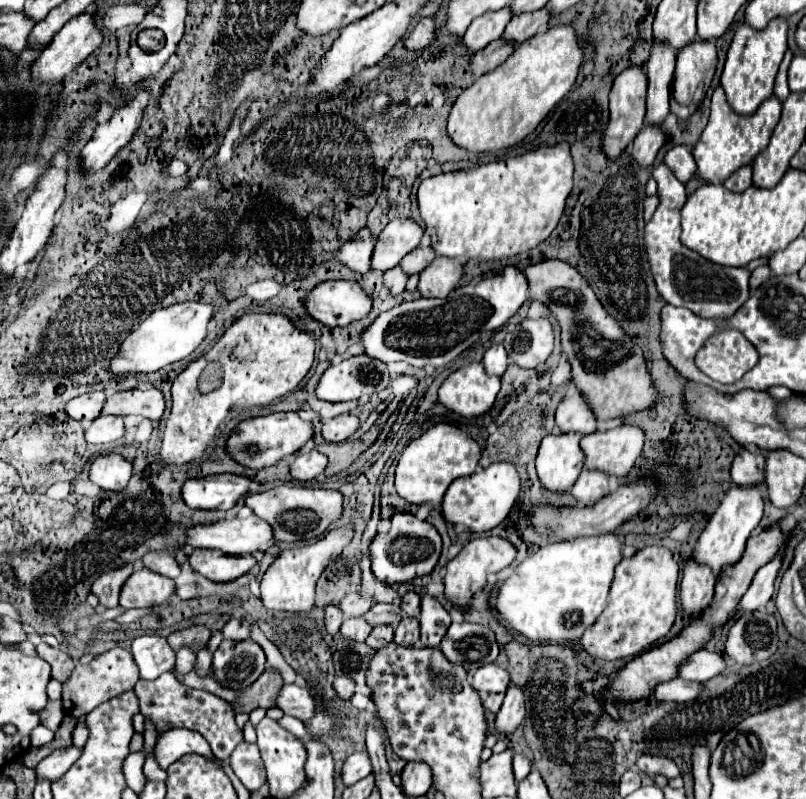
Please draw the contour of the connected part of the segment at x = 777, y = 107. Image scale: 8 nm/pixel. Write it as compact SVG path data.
M718 87L712 95L708 125L692 149L694 161L698 165L698 177L702 177L706 183L714 183L714 179L724 183L736 169L750 165L754 157L760 151L764 151L764 147L768 145L772 131L780 119L780 111L782 111L782 103L772 95L758 107L754 115L736 115L728 107L722 87Z

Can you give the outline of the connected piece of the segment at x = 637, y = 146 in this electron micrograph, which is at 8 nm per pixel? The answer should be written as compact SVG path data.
M646 125L640 129L640 133L634 139L634 147L632 147L632 157L638 165L648 167L654 163L656 153L660 151L660 147L666 143L666 133L660 125Z

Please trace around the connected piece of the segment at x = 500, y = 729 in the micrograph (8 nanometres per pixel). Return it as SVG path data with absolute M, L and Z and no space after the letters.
M510 685L508 691L506 691L506 697L504 697L504 703L502 703L500 711L496 713L496 721L494 721L496 733L508 737L524 721L524 715L526 715L524 693L522 693L520 687Z

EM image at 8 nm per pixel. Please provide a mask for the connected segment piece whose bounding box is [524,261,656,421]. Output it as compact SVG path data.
M542 261L526 267L524 275L528 279L530 301L544 301L552 315L558 319L562 329L562 353L566 353L566 359L572 367L572 383L576 385L584 401L590 405L598 421L622 417L656 403L656 389L652 387L652 379L644 365L640 347L634 345L624 331L620 331L620 325L606 313L606 309L600 305L584 277L572 265L564 261Z

